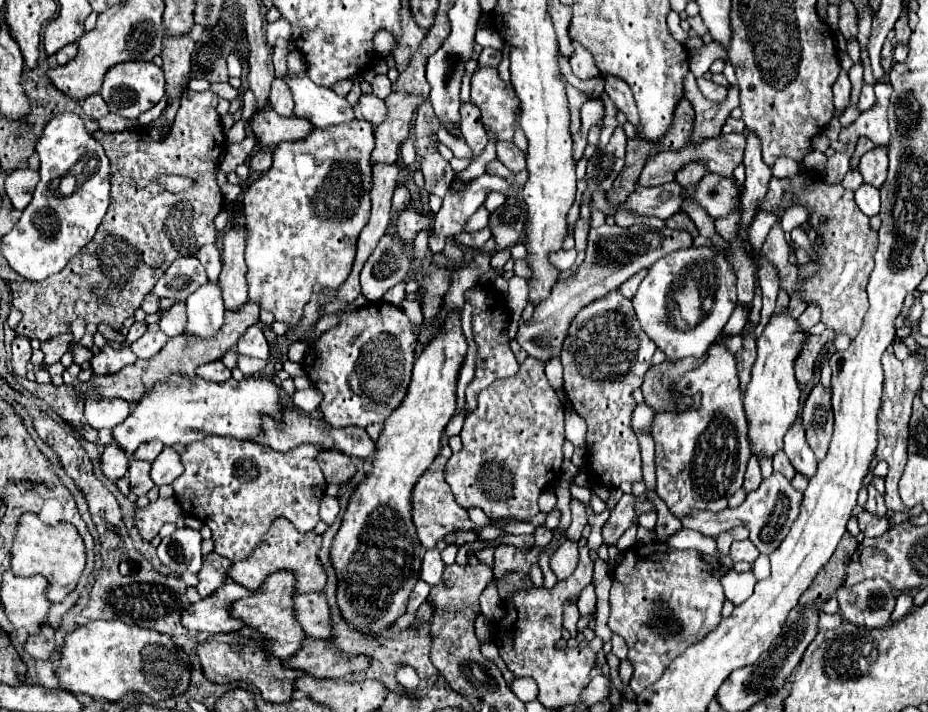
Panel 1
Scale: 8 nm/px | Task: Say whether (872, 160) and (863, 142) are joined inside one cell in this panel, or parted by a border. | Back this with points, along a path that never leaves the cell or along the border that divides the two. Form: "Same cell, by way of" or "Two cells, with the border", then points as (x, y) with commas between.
Two cells, with the border (858, 169), (861, 157), (863, 157), (863, 155), (865, 155), (867, 151), (871, 151), (871, 149), (874, 149), (876, 146)

